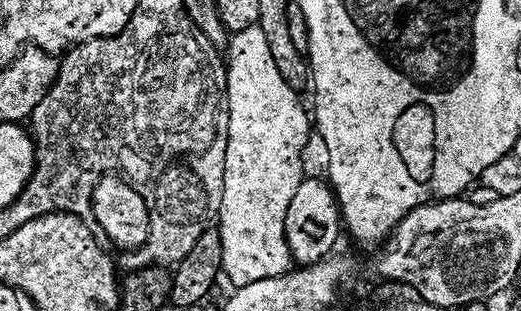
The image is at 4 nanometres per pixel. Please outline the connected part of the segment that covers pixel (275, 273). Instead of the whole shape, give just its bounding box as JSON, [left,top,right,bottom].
[219,24,311,287]

